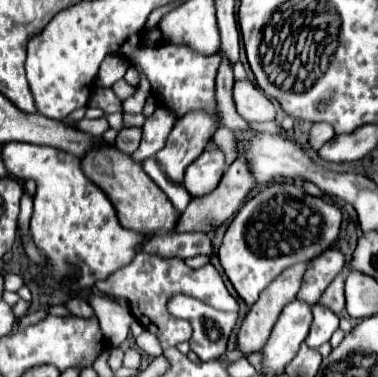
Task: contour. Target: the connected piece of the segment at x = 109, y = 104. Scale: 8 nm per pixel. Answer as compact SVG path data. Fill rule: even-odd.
M94 89L88 105L90 107L100 107L104 113L122 111L122 101L112 93L112 89Z

